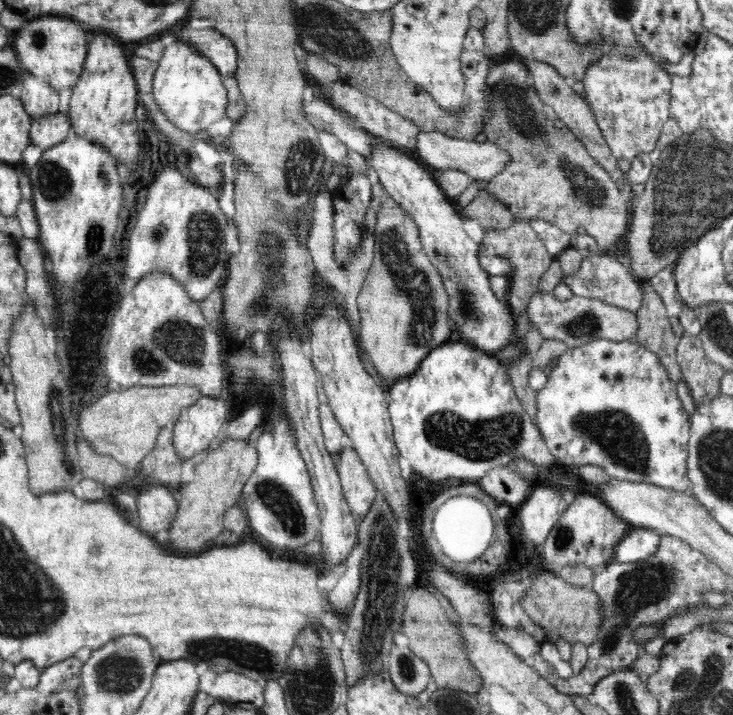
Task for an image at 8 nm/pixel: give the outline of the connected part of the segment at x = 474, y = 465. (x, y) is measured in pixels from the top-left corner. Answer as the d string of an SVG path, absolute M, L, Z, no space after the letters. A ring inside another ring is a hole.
M463 341L447 342L432 350L408 378L396 380L388 390L388 410L393 439L400 458L408 459L414 471L430 480L486 476L496 466L507 466L518 458L549 470L558 467L541 431L518 400L514 386L500 361Z

